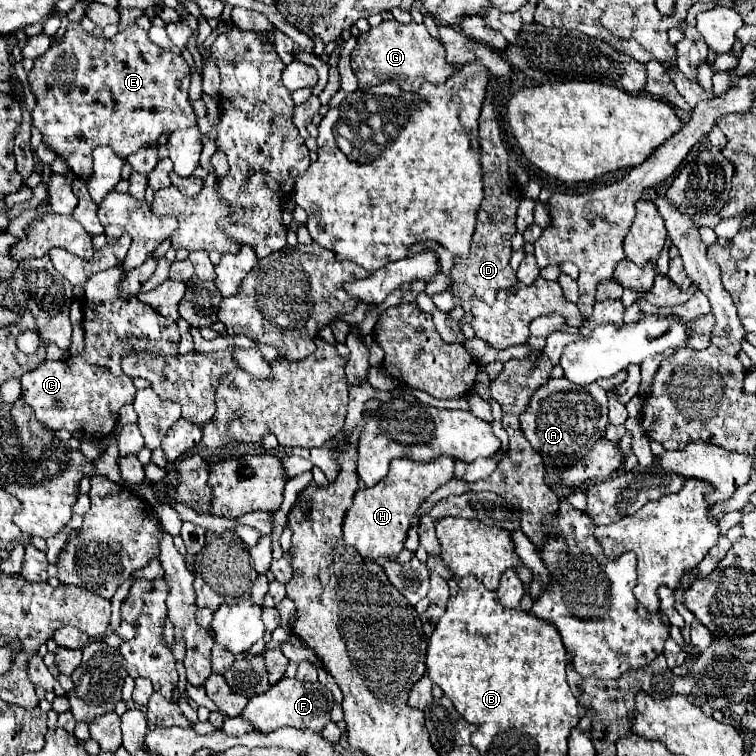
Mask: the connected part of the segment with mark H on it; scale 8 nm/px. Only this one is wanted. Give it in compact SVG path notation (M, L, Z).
M449 456L435 458L433 462L419 464L413 460L397 458L389 466L389 474L373 488L355 492L353 506L349 508L343 524L343 536L363 558L377 560L383 556L397 556L403 550L403 542L411 528L411 520L421 502L433 494L439 486L453 478L455 460Z

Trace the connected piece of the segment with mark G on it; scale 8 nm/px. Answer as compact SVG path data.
M383 20L379 26L357 38L357 46L351 52L351 68L357 76L359 88L371 88L393 80L403 90L405 86L413 86L425 80L445 82L457 72L457 68L445 60L445 50L437 38L433 38L423 24L399 24L397 20Z

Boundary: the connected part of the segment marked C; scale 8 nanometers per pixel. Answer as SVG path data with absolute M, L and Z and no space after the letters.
M117 266L109 270L101 270L89 278L85 284L85 306L83 308L83 328L85 328L85 350L79 356L65 356L59 362L43 362L37 370L21 376L23 386L23 398L25 402L35 410L37 420L53 430L69 430L69 432L87 432L91 438L101 438L113 434L119 422L119 408L127 402L133 402L135 398L135 386L129 376L121 370L121 356L125 356L127 350L137 352L151 352L151 354L167 354L177 356L179 354L179 330L173 328L173 320L157 314L151 306L145 306L137 298L121 300L117 296L119 292L119 280L125 272L121 272Z

